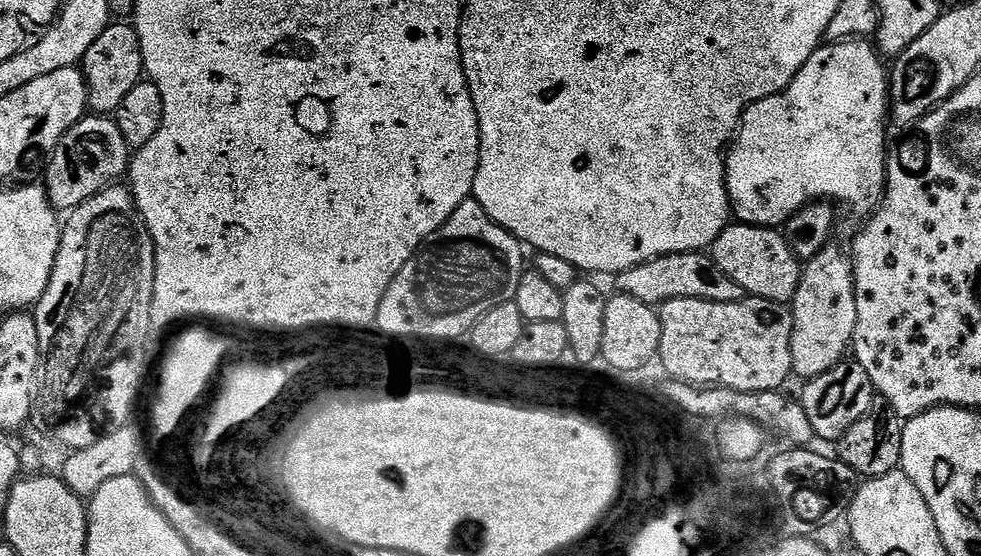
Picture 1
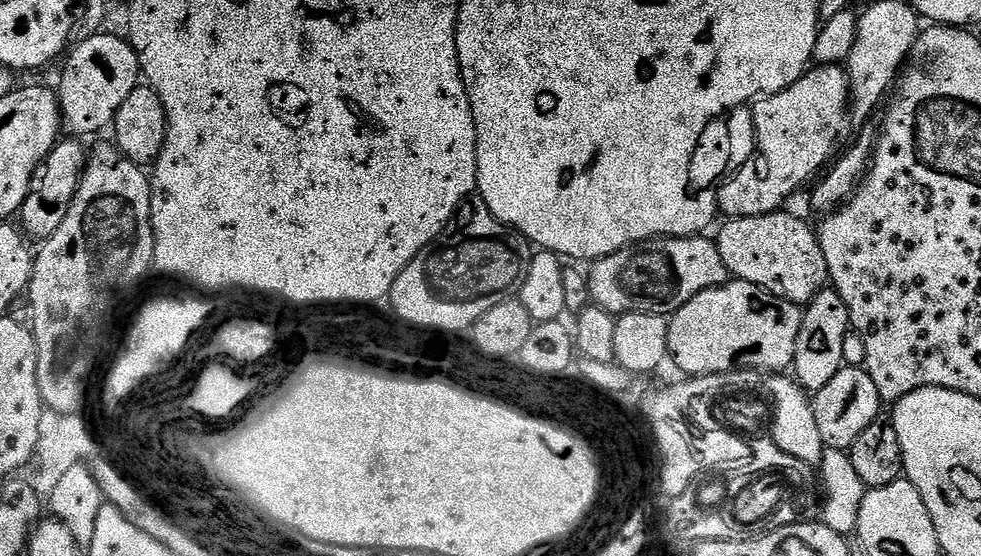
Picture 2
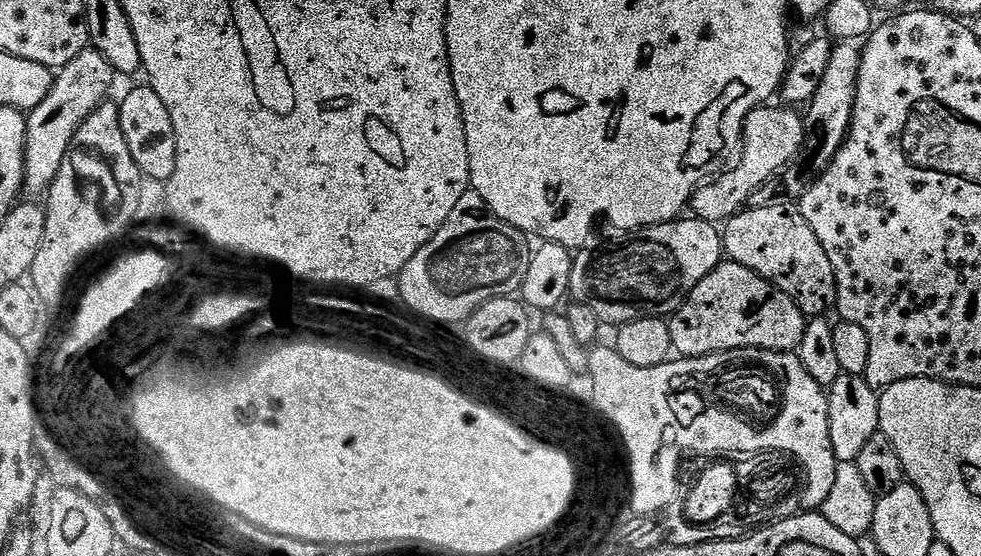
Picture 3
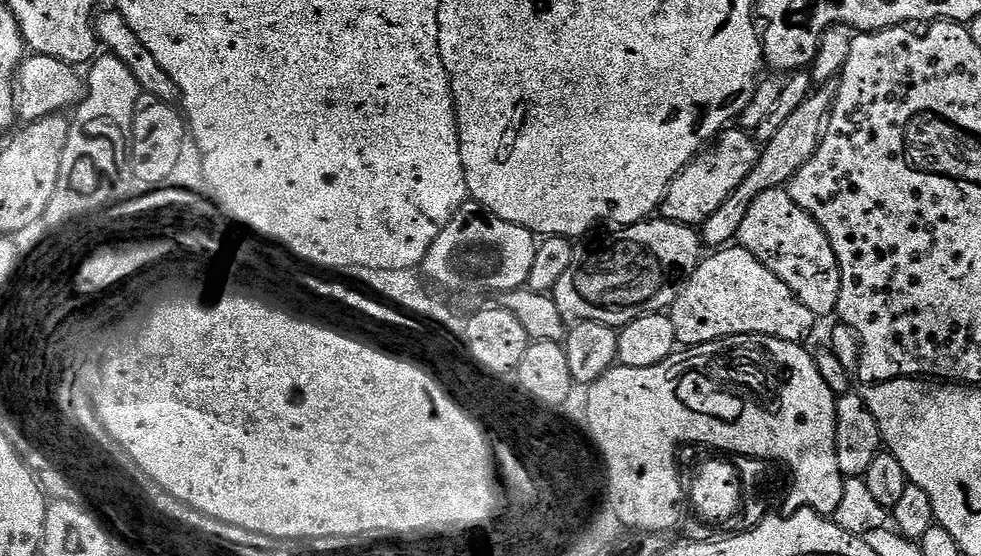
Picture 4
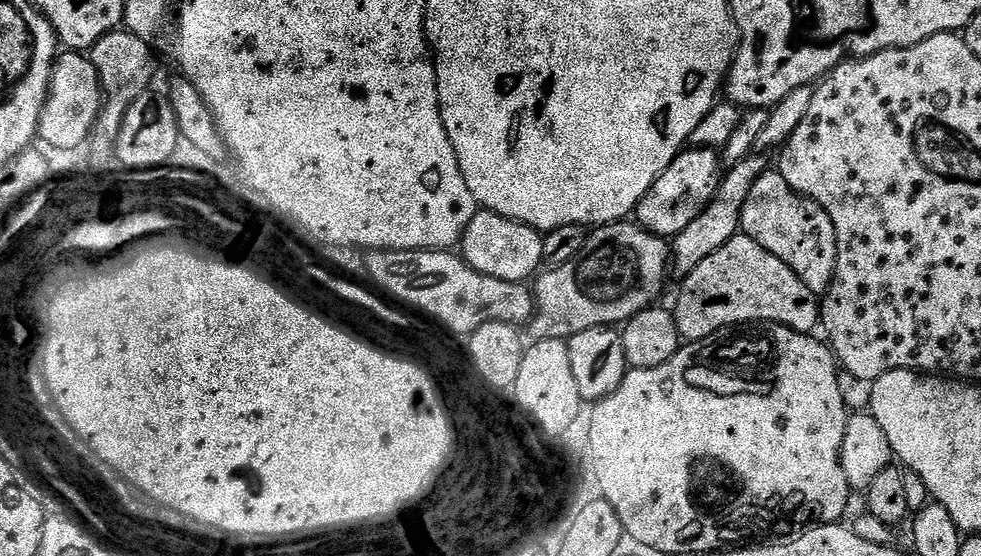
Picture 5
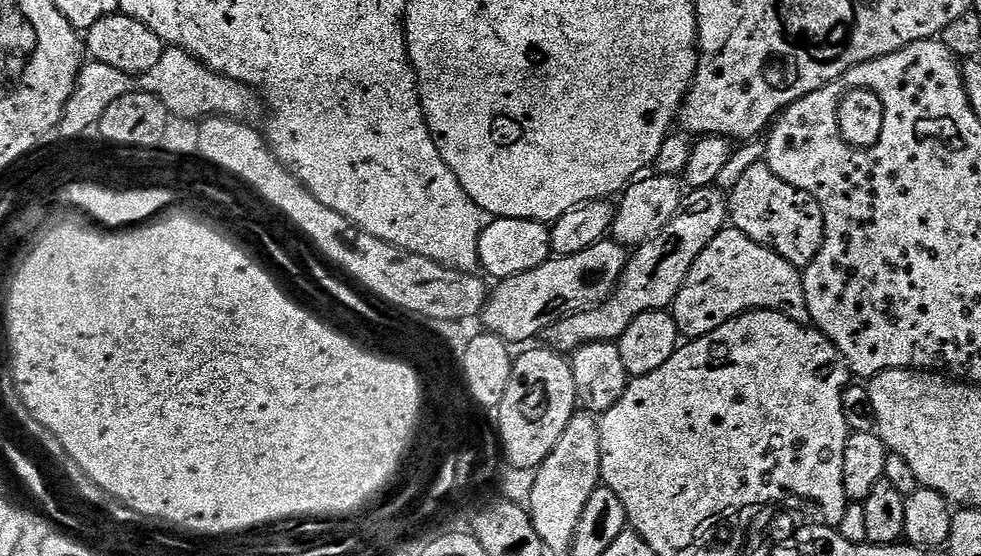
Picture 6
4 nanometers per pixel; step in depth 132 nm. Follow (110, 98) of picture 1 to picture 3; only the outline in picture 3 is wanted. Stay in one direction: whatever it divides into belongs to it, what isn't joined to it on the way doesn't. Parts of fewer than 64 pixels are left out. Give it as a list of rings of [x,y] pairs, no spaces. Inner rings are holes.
[[[85,50],[74,58],[66,67],[55,73],[50,94],[37,108],[27,113],[28,130],[26,150],[24,151],[24,188],[27,191],[47,193],[52,187],[58,170],[62,170],[62,162],[72,145],[74,134],[78,134],[78,126],[94,114],[94,110],[109,99],[108,91],[112,88],[114,73],[110,62],[102,54],[94,50]]]

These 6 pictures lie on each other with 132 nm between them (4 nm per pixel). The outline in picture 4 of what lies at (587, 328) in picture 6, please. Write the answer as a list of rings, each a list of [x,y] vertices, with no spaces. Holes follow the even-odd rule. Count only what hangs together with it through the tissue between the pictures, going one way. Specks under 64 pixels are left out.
[[[835,83],[819,85],[806,98],[806,102],[802,102],[802,106],[798,106],[798,110],[794,110],[794,114],[786,118],[785,124],[778,129],[778,134],[774,134],[769,144],[760,148],[760,157],[754,170],[750,170],[750,174],[742,178],[742,186],[738,186],[738,190],[734,190],[734,194],[730,194],[730,198],[726,198],[726,202],[722,202],[722,206],[718,206],[718,210],[714,210],[714,214],[710,214],[710,218],[702,226],[702,240],[709,249],[719,250],[731,245],[742,226],[742,218],[746,218],[746,210],[750,210],[750,202],[754,202],[754,198],[758,198],[758,194],[766,190],[787,185],[792,176],[798,174],[798,170],[810,160],[820,144],[835,97]]]

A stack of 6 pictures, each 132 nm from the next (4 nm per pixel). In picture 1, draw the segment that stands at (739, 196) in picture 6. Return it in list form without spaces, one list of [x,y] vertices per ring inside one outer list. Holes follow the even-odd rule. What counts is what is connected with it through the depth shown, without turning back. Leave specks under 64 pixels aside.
[[[729,223],[710,249],[712,261],[734,278],[748,296],[772,300],[776,304],[791,305],[796,297],[802,275],[802,261],[792,252],[783,235],[774,228],[759,228],[753,224]]]

